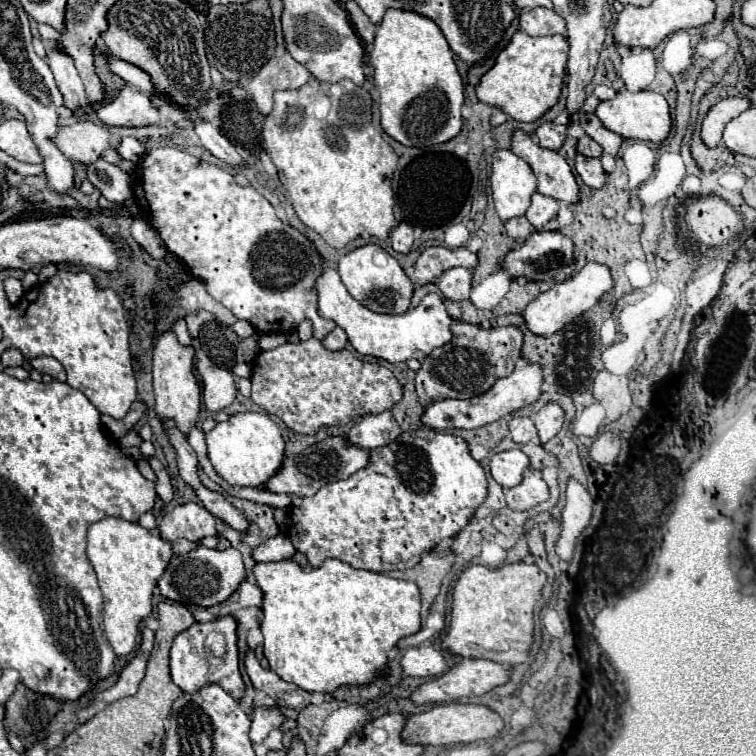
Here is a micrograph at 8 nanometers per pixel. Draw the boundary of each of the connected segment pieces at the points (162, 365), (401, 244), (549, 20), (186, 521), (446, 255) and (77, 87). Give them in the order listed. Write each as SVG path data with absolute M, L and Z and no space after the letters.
M166 330L158 334L154 342L154 360L152 360L152 374L154 374L154 394L156 394L156 412L160 420L172 418L176 426L188 434L188 430L198 422L202 390L200 380L194 372L194 348L184 346L178 342L174 330Z
M400 222L400 224L394 228L394 232L392 232L392 248L394 248L396 252L408 254L410 248L412 248L412 242L414 242L412 234L414 234L412 224Z
M532 8L520 14L520 30L528 36L552 36L552 34L566 34L566 22L548 8Z
M186 502L166 512L160 526L160 538L168 542L176 542L186 538L190 542L198 542L206 536L216 536L216 518L196 502Z
M428 246L420 258L414 264L412 282L428 284L440 278L448 268L464 266L474 268L478 264L478 258L468 248L444 248L444 246Z
M56 42L48 48L48 66L54 74L54 80L58 82L58 88L64 94L64 106L68 106L74 112L76 108L88 104L86 90L82 78L78 76L74 60L66 52L62 52L62 48Z

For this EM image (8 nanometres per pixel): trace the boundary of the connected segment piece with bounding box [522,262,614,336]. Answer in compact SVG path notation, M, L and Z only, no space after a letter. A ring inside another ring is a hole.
M590 262L574 278L554 284L548 292L540 294L536 300L532 300L526 306L526 310L522 312L526 328L536 336L552 336L558 330L562 330L566 324L570 324L574 318L578 318L586 310L590 310L600 300L600 296L606 294L612 286L614 286L614 282L612 282L610 270L604 264Z

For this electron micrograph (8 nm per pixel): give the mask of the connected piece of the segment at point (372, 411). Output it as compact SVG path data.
M310 338L308 342L300 344L286 342L274 350L260 352L252 364L250 380L252 380L252 400L268 414L278 416L290 430L300 434L316 434L322 426L344 426L364 416L382 414L402 398L402 386L388 368L380 364L362 362L348 350L330 352L320 344L318 338Z

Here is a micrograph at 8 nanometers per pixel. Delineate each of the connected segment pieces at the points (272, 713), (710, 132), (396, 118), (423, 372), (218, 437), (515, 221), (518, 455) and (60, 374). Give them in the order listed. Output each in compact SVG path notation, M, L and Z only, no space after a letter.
M254 708L252 716L252 728L248 732L248 738L252 744L262 744L264 738L278 728L284 722L284 716L276 708Z
M726 98L714 104L702 122L702 130L700 130L702 142L708 148L716 148L722 140L724 126L748 108L750 108L750 102L746 98Z
M390 8L376 30L368 60L380 92L382 128L388 136L404 146L434 146L452 140L460 132L464 86L454 52L434 20L418 12Z
M452 322L452 342L436 348L416 372L416 394L424 406L444 398L474 398L492 388L492 384L508 376L520 358L522 332L514 326L484 330L476 324Z
M238 412L226 422L218 422L212 432L206 434L208 460L216 474L230 486L262 488L264 482L274 476L284 458L284 438L276 422L264 412Z
M518 216L518 218L510 218L506 224L506 234L516 240L516 242L524 242L536 228L528 222L526 216Z
M520 450L498 452L490 460L490 474L502 488L512 488L522 480L522 474L528 468L528 464L528 456Z
M34 358L34 360L30 360L30 364L40 374L48 374L58 382L66 382L66 370L62 368L62 364L58 360L54 360L54 358Z

